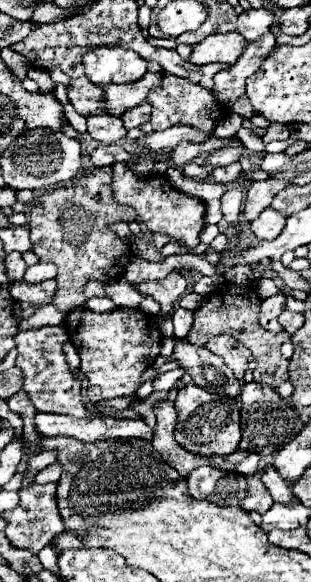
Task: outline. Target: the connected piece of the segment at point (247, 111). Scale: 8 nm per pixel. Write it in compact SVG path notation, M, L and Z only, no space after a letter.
M246 95L236 101L232 106L232 111L245 119L251 119L254 115L253 107L249 103Z

